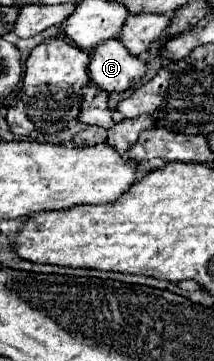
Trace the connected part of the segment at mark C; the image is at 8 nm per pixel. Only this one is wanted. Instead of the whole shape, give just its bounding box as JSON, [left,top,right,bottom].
[89,40,147,92]

